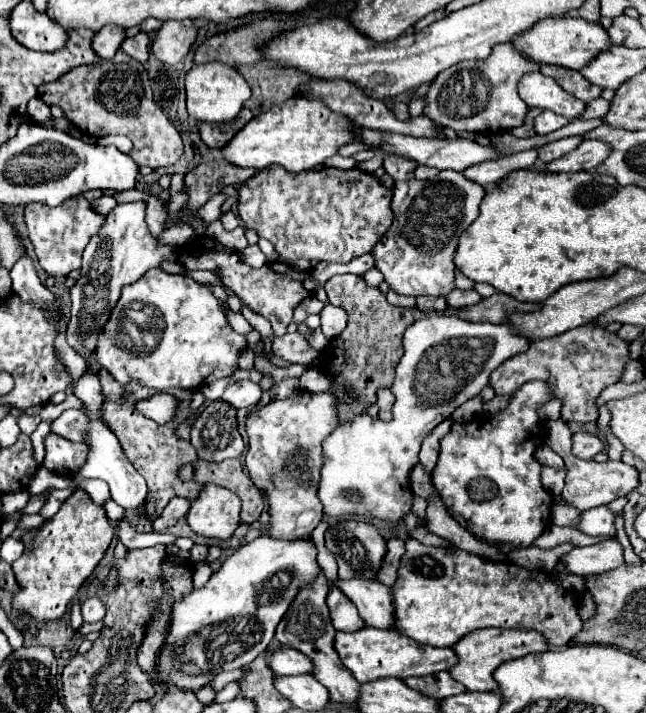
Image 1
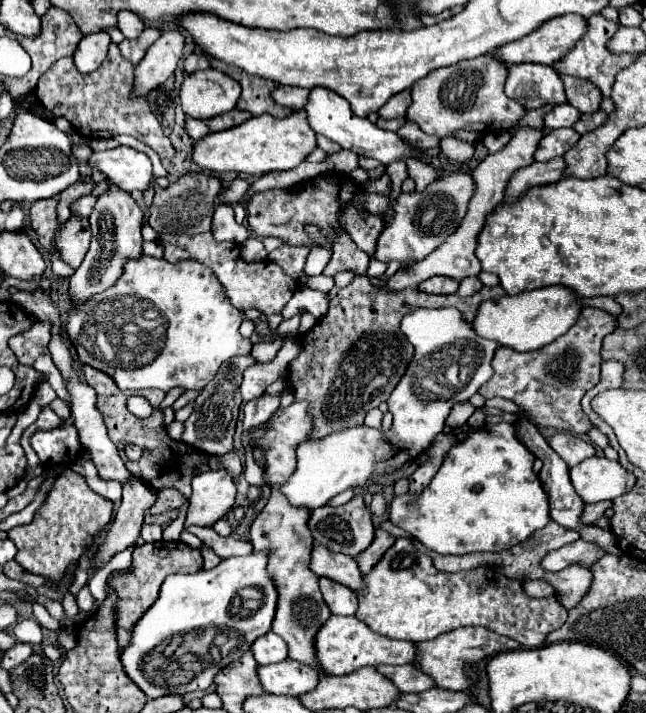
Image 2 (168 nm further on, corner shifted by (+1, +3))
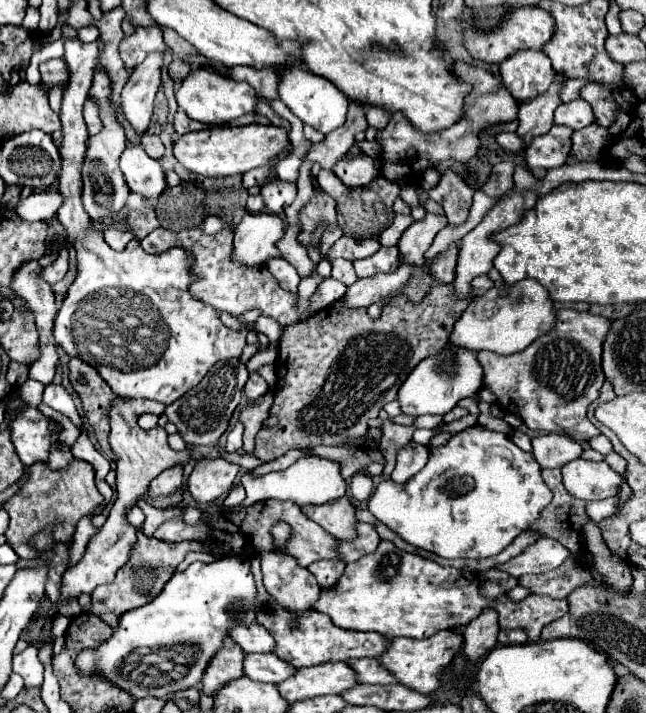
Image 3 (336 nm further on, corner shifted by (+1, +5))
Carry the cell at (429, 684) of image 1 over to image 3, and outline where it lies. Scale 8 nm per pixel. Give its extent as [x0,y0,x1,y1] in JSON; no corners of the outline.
[348,658,398,684]

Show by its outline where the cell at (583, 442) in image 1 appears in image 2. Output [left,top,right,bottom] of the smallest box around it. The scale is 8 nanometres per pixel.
[548,432,594,468]

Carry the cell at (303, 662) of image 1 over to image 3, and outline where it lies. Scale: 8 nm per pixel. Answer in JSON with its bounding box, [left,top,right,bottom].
[230,624,276,654]

